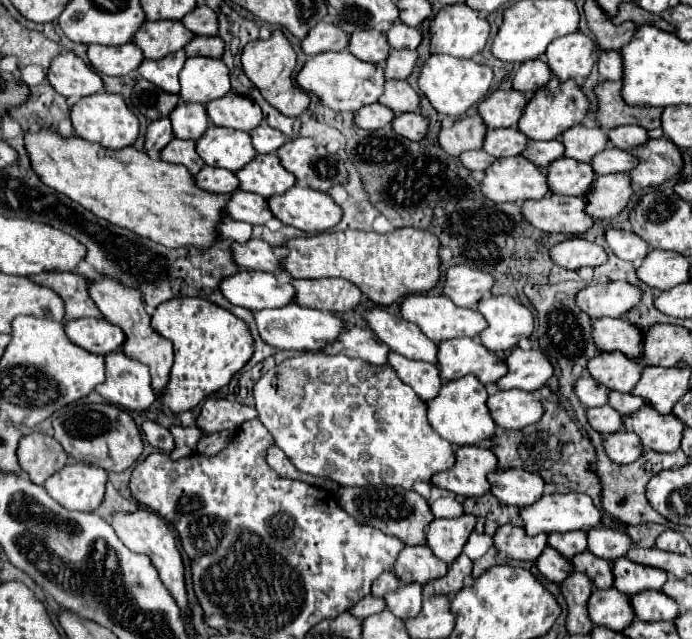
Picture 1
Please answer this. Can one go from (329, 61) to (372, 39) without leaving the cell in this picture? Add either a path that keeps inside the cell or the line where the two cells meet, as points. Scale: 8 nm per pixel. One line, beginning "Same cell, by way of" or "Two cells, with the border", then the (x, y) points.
Two cells, with the border (348, 49), (352, 54), (354, 54), (354, 56), (356, 56), (356, 58), (359, 58), (360, 60), (384, 66)

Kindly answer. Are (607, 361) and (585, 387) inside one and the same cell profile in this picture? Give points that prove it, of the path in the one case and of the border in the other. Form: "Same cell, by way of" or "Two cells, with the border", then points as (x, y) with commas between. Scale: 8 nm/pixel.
Two cells, with the border (586, 373), (590, 373), (591, 377), (595, 378), (595, 381), (607, 386), (607, 389), (611, 391)

